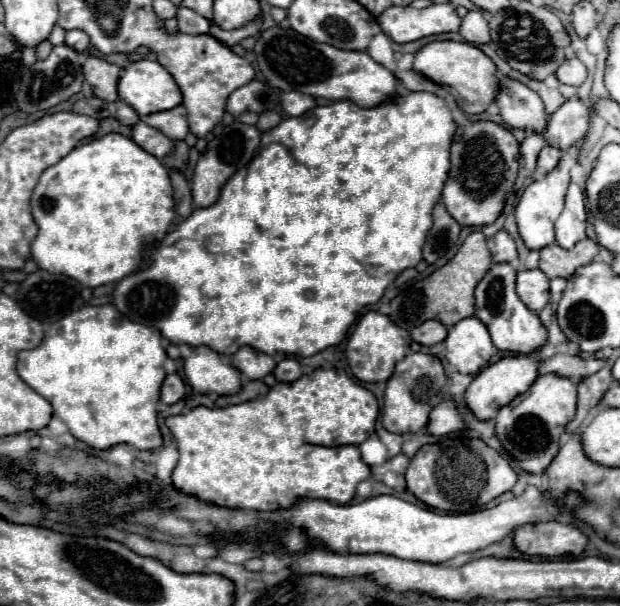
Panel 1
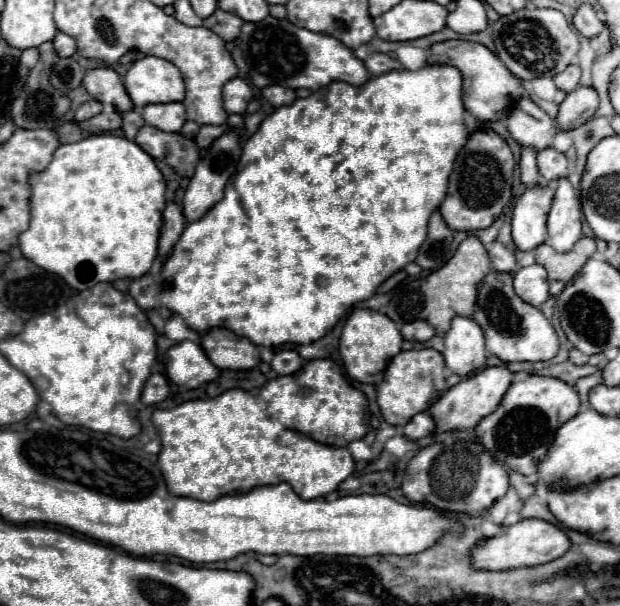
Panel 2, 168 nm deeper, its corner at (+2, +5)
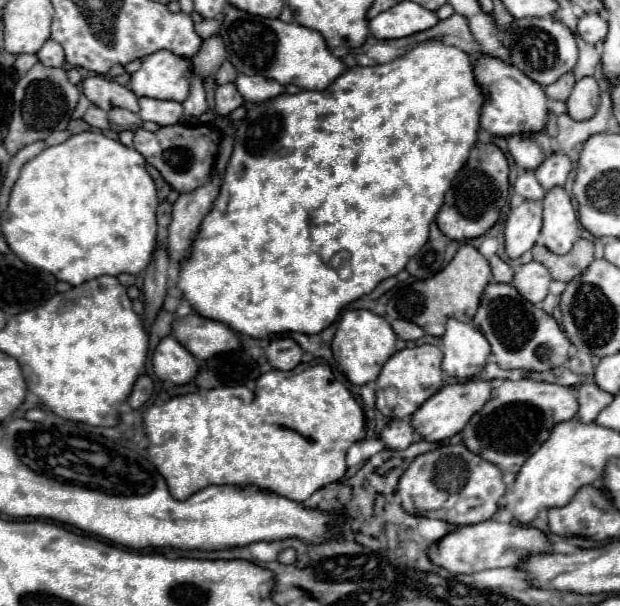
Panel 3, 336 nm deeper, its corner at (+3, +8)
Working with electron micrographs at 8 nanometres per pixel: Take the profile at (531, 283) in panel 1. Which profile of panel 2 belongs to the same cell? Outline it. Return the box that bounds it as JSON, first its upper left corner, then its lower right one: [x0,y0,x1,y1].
[513,265,549,307]

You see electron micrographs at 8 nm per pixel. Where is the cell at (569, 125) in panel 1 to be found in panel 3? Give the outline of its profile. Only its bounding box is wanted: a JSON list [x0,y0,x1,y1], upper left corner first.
[566,78,600,120]

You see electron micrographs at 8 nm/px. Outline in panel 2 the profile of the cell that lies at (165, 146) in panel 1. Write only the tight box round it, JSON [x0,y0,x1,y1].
[135,125,201,177]

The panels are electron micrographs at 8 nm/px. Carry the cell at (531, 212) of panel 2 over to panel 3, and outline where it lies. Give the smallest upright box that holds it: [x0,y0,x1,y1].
[504,200,542,258]

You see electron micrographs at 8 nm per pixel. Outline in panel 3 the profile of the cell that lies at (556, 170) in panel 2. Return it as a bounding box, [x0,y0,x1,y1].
[536,152,572,190]

